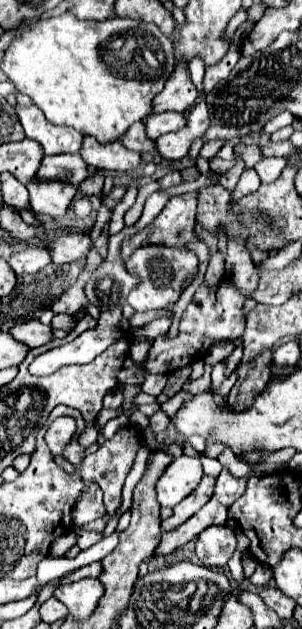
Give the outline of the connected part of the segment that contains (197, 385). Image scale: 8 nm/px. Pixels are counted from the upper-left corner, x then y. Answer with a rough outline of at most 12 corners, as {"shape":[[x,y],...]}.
{"shape":[[205,365],[201,378],[187,380],[183,386],[192,386],[194,394],[209,391],[211,386],[210,365]]}

